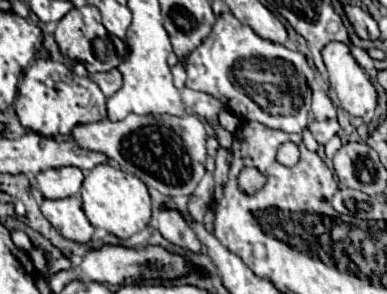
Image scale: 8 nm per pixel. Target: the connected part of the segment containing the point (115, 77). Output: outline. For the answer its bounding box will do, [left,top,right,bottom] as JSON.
[88,69,122,97]

